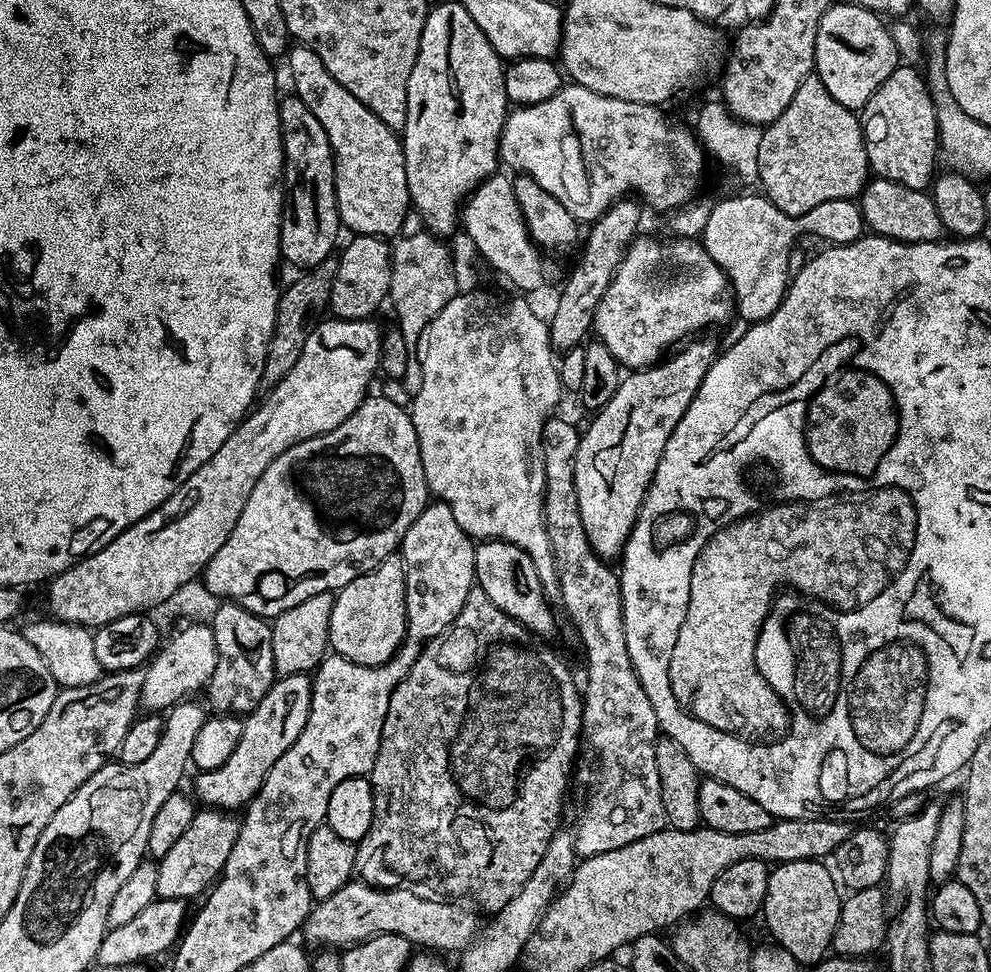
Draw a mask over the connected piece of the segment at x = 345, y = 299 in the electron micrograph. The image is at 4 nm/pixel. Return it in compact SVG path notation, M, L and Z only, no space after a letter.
M353 235L351 239L344 253L339 253L340 265L334 274L328 308L338 320L366 320L375 317L380 303L389 299L392 250L389 241L379 236Z

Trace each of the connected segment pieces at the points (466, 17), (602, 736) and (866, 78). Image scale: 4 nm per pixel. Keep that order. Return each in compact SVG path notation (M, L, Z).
M459 2L440 4L437 8L435 5L429 11L418 46L418 58L414 62L414 70L410 70L410 78L406 86L406 126L402 133L402 143L404 146L404 161L406 162L406 186L408 187L408 198L411 207L414 209L415 215L417 212L424 219L423 227L435 237L447 238L446 236L450 235L455 228L457 231L462 220L462 209L465 200L472 195L473 190L482 181L487 180L489 176L497 171L500 135L504 129L504 120L508 117L510 111L510 101L504 85L504 69L505 65L502 63L502 57L496 53L494 46L490 46L486 34L482 34L482 30L478 30L478 22L474 22L474 18L470 18L470 14Z
M560 420L553 426L544 429L544 521L550 534L550 546L554 550L554 566L558 570L558 582L560 583L559 601L564 602L564 608L568 611L568 616L572 619L572 624L576 627L576 632L580 635L580 640L584 643L584 656L588 659L588 689L583 689L582 703L584 705L584 718L582 721L582 732L590 743L596 747L596 756L600 759L600 781L596 784L596 797L592 800L592 805L588 808L588 813L580 820L580 825L574 828L572 845L576 847L577 857L585 858L594 855L606 854L607 851L618 850L628 843L637 842L640 838L654 834L665 827L666 821L662 810L662 790L658 786L658 766L654 766L654 746L658 739L658 725L654 706L650 706L650 698L646 698L646 690L642 690L642 682L630 662L630 650L626 650L626 630L624 629L624 611L622 610L622 598L620 597L620 577L614 571L611 563L605 562L596 555L586 538L586 530L582 526L582 514L578 510L578 494L574 486L574 458L580 445L581 433L576 432L576 428L568 420Z
M836 2L826 10L826 14L822 14L816 35L814 72L820 77L822 86L826 86L826 90L830 90L830 94L842 102L842 106L853 110L863 109L874 90L878 90L878 86L890 78L900 63L901 56L895 48L889 25L877 13L850 2Z

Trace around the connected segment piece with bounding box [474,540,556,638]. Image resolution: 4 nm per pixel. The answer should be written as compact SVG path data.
M481 540L476 544L475 583L498 606L498 610L523 624L529 632L540 638L548 635L556 628L556 616L552 613L550 597L544 593L542 582L538 582L538 574L534 574L534 562L526 558L518 546L501 540Z

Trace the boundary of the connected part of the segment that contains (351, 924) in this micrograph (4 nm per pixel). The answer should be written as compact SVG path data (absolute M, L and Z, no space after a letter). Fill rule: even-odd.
M353 878L342 890L338 890L338 894L313 903L312 913L303 926L302 936L316 944L315 946L343 950L361 944L371 936L398 934L413 946L420 947L421 944L424 947L421 949L431 950L436 954L463 953L478 935L477 913L471 907L463 908L460 905L463 903L443 899L431 900L430 897L419 896L408 888L371 888L359 878Z

